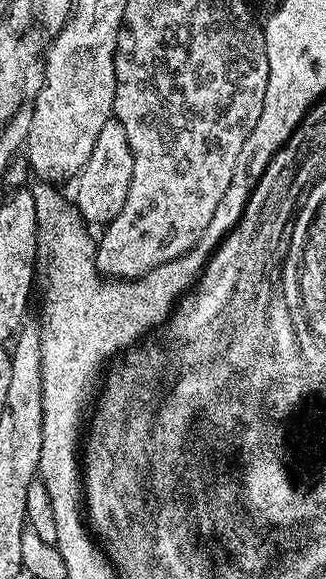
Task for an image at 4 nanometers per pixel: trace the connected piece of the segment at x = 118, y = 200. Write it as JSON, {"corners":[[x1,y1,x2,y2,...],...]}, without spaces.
{"corners":[[112,119,105,123,105,127,101,127,101,133,97,135,97,143,93,143,93,155,89,155,85,167,74,182,76,185,73,204,83,217,84,222,91,227,94,225,106,227,117,215,117,211,121,211,121,207,125,207,125,195,129,195,129,183,132,179,133,155,129,147,129,139,125,139,125,127,121,127,119,121]]}

